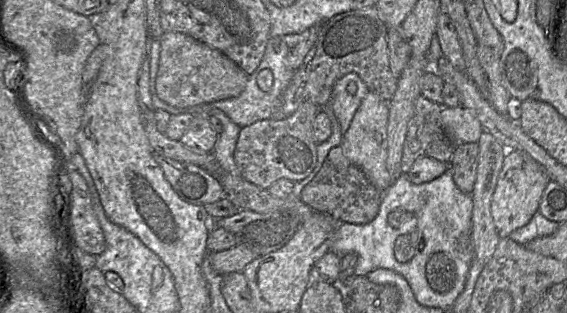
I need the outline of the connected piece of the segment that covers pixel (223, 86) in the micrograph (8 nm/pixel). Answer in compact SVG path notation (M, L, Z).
M164 32L161 45L157 96L176 108L190 108L215 101L237 97L244 90L248 75L231 59L189 35L180 32Z

